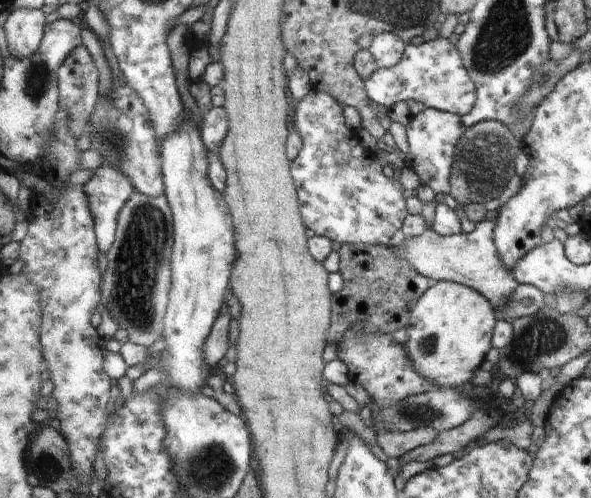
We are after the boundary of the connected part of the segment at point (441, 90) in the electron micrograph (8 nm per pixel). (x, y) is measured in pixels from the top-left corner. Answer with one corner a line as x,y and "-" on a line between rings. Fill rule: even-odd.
442,36
420,45
408,44
396,67
377,68
364,80
364,85
367,85
368,97
372,102
382,107
386,105
387,108
400,102
420,101
428,108
462,116
470,113
476,103
475,82
460,59
459,49
456,49
456,44

